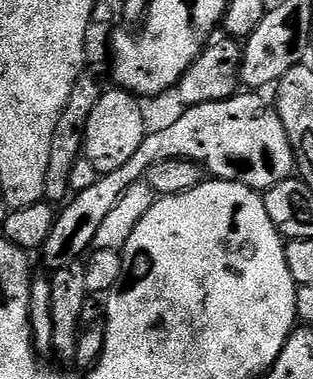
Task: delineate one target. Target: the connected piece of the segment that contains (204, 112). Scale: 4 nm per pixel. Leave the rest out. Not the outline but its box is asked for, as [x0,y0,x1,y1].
[41,92,297,272]

